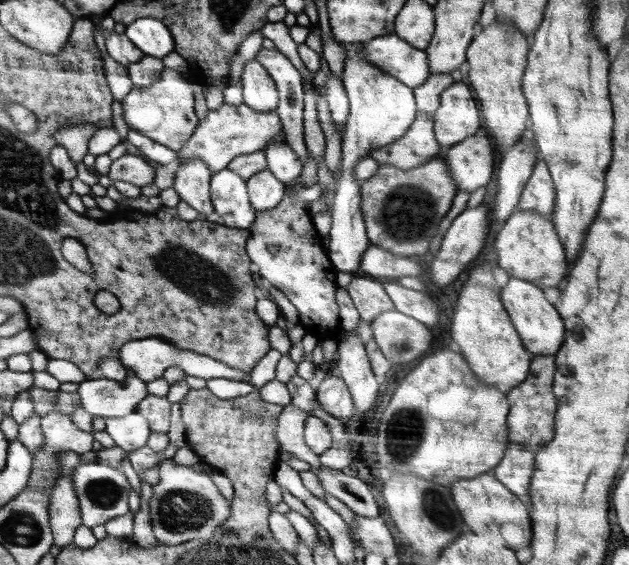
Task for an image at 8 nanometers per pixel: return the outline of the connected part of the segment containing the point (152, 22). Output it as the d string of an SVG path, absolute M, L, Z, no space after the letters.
M144 16L128 25L124 34L146 55L162 59L174 51L170 30L156 18Z

